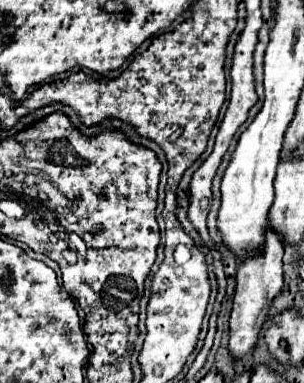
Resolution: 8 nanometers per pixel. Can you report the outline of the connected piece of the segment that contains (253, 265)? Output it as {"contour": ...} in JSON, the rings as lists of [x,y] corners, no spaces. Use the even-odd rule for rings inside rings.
{"contour":[[[269,232],[269,236],[265,236],[265,252],[261,252],[257,260],[241,260],[241,266],[237,270],[237,290],[235,290],[235,300],[233,300],[233,312],[229,320],[229,326],[231,326],[229,350],[235,358],[245,356],[247,352],[255,348],[269,304],[283,286],[281,258],[283,258],[283,244],[281,240],[277,240],[277,236],[273,236],[273,232]]]}

